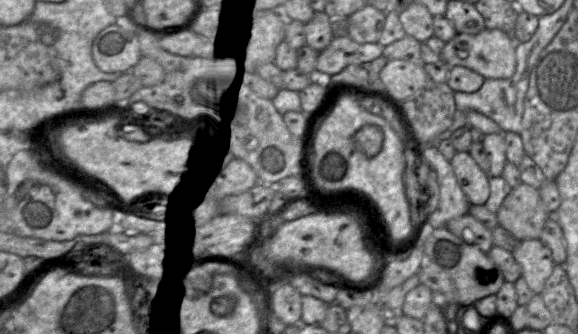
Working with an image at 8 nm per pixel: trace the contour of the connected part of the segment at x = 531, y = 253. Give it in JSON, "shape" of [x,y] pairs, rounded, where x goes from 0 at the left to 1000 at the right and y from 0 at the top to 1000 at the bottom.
{"shape":[[[917,716],[900,722],[886,760],[915,862],[934,883],[960,799],[953,749],[934,716]]]}

